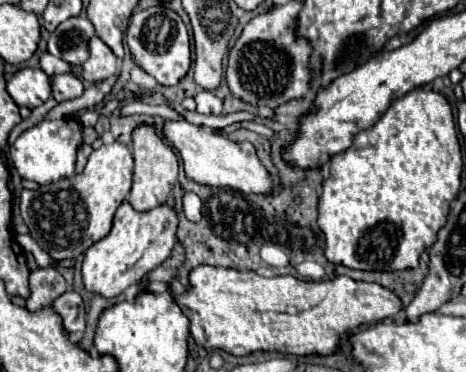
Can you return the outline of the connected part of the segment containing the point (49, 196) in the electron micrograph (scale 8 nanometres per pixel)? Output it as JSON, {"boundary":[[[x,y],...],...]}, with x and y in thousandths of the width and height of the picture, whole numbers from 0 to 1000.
{"boundary":[[[260,382],[217,392],[195,409],[182,457],[165,473],[84,500],[84,511],[49,511],[45,581],[62,608],[79,656],[114,694],[165,694],[208,645],[238,624],[242,581],[255,548],[277,527],[285,473],[285,409]]]}

